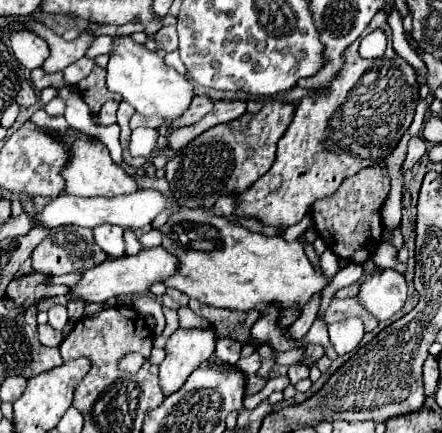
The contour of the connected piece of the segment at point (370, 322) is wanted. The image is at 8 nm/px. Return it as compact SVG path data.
M333 298L331 304L329 304L329 308L323 312L325 324L333 324L333 322L339 322L339 320L347 320L351 316L361 318L367 332L371 332L377 326L377 320L355 298L347 298L347 300Z

